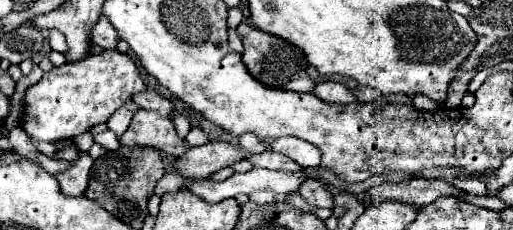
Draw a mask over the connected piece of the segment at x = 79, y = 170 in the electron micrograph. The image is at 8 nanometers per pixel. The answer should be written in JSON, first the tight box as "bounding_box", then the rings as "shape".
{"bounding_box":[55,154,93,196],"shape":[[[81,154],[73,168],[67,170],[67,172],[61,172],[61,174],[55,174],[57,180],[59,180],[59,186],[63,190],[63,194],[69,194],[69,196],[83,196],[87,186],[89,186],[89,170],[93,166],[93,158],[89,154]]]}

